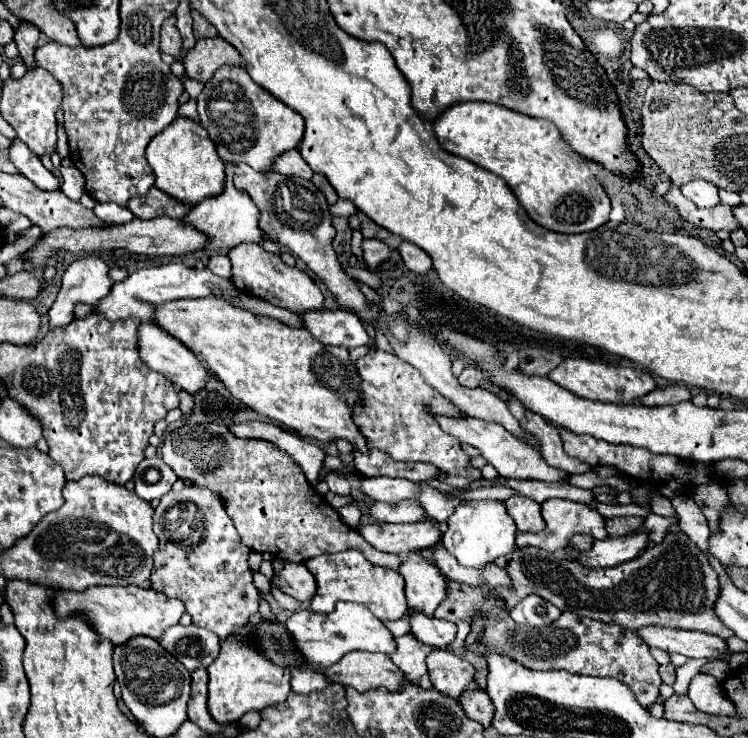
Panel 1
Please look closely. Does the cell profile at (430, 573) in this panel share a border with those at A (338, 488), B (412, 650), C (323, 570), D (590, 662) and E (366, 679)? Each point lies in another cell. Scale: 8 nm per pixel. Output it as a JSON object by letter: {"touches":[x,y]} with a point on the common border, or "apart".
{"A":"apart","B":"apart","C":{"touches":[404,588]},"D":{"touches":[443,600]},"E":"apart"}

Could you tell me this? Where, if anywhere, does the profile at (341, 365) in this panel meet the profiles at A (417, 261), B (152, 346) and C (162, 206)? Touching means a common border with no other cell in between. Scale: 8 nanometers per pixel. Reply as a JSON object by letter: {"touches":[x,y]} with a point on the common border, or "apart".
{"A":"apart","B":{"touches":[182,344]},"C":"apart"}

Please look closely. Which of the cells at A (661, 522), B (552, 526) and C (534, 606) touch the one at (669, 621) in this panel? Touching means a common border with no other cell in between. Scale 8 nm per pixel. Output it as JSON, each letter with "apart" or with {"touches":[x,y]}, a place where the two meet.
{"A":{"touches":[664,536]},"B":{"touches":[540,548]},"C":{"touches":[542,598]}}

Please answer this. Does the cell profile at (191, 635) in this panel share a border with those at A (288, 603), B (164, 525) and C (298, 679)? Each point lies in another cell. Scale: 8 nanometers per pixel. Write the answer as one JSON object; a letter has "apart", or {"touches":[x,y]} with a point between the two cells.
{"A":"apart","B":{"touches":[207,629]},"C":"apart"}

